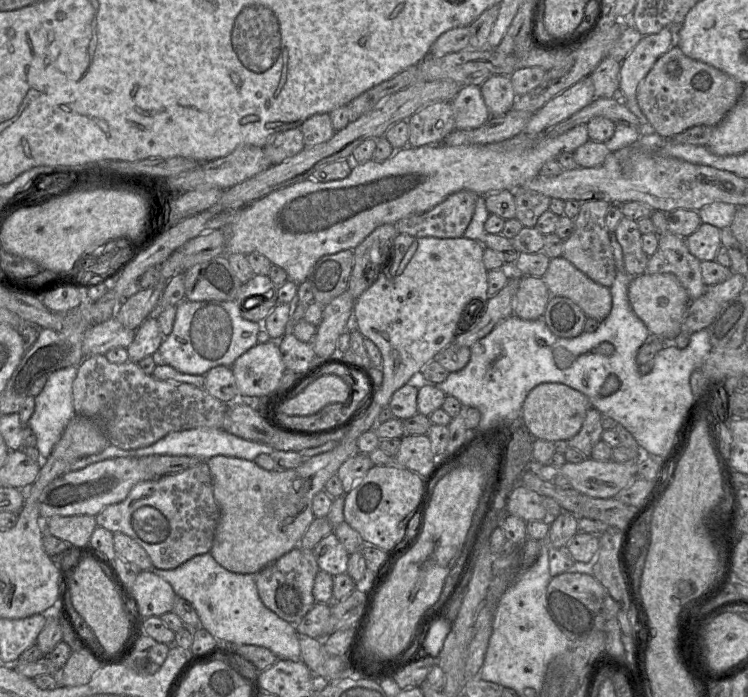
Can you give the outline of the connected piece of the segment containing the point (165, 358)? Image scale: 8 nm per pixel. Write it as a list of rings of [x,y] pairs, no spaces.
[[[184,299],[176,307],[173,329],[157,351],[158,364],[168,364],[185,374],[205,375],[219,365],[231,367],[239,356],[258,343],[257,335],[262,323],[244,319],[238,300]]]

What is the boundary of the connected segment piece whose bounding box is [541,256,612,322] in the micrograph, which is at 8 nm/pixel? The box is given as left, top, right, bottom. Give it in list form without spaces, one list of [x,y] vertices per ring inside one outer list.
[[[561,256],[551,259],[541,278],[551,296],[569,298],[587,317],[601,322],[610,314],[612,309],[610,288],[590,279],[567,259]]]

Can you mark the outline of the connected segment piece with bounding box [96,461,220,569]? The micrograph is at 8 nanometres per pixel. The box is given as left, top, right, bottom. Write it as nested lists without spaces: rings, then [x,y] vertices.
[[[202,461],[179,473],[138,482],[123,501],[108,505],[99,512],[96,522],[112,533],[120,532],[131,537],[147,552],[154,567],[174,569],[195,555],[210,552],[219,518],[220,510],[213,494],[212,475],[207,461]]]

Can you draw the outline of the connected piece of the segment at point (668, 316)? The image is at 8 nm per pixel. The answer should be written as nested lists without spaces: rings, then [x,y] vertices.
[[[643,273],[633,276],[628,287],[628,298],[634,313],[642,320],[652,337],[673,340],[680,334],[691,300],[675,275]]]

